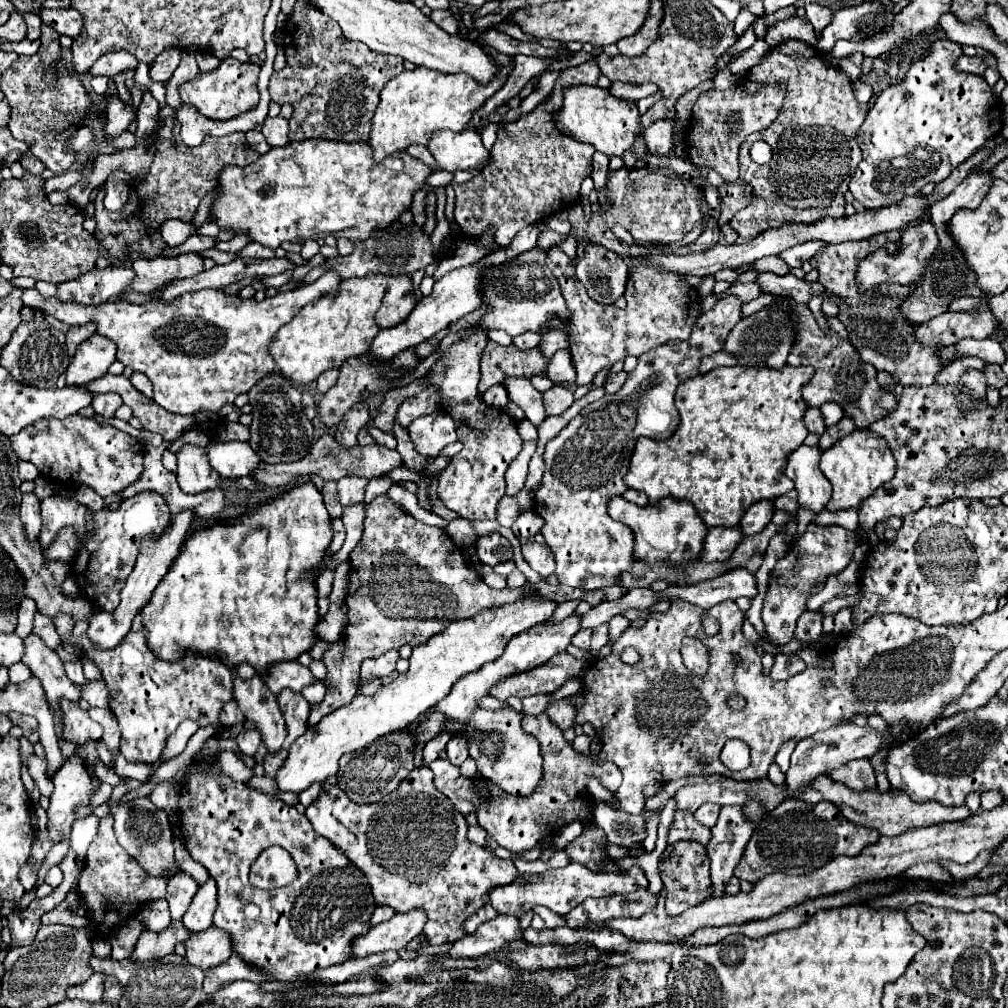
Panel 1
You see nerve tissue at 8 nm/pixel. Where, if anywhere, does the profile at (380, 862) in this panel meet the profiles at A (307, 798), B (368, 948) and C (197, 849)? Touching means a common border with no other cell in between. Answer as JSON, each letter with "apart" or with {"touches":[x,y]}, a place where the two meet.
{"A":{"touches":[316,797]},"B":{"touches":[413,910]},"C":{"touches":[344,856]}}

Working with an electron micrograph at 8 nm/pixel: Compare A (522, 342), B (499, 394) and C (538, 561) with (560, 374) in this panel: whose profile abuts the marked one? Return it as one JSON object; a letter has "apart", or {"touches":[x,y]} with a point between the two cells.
{"A":"apart","B":"apart","C":"apart"}

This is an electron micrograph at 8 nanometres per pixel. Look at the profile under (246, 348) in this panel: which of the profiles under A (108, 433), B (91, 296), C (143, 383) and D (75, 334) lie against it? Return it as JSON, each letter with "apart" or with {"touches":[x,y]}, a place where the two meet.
{"A":"apart","B":{"touches":[79,302]},"C":{"touches":[149,379]},"D":{"touches":[86,324]}}

